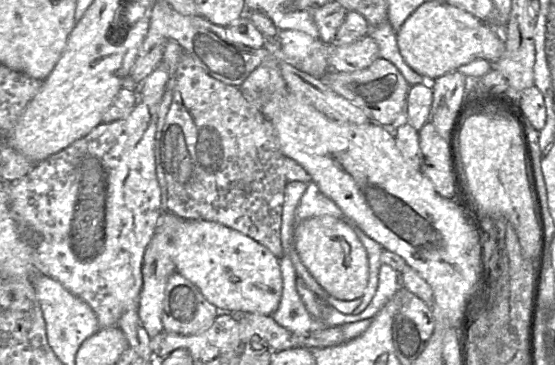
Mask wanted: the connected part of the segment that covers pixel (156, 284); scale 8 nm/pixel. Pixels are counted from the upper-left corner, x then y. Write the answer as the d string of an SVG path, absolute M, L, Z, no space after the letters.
M144 266L143 288L136 311L150 338L163 330L161 318L167 279L156 276L154 266Z

